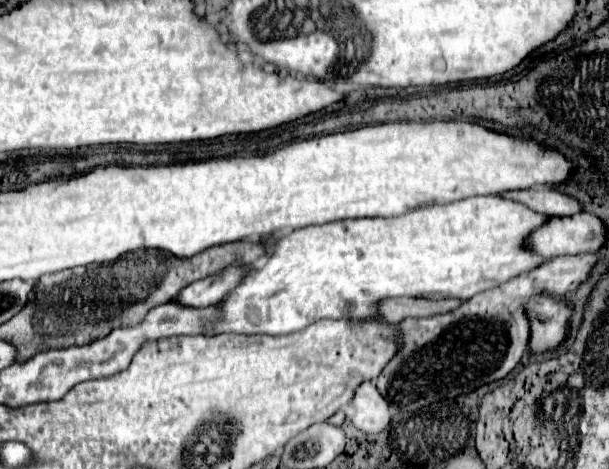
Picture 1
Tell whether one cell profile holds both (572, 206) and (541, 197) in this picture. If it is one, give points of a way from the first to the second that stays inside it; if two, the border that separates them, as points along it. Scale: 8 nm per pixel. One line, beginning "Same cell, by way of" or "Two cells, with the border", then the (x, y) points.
Same cell, by way of (555, 197)

